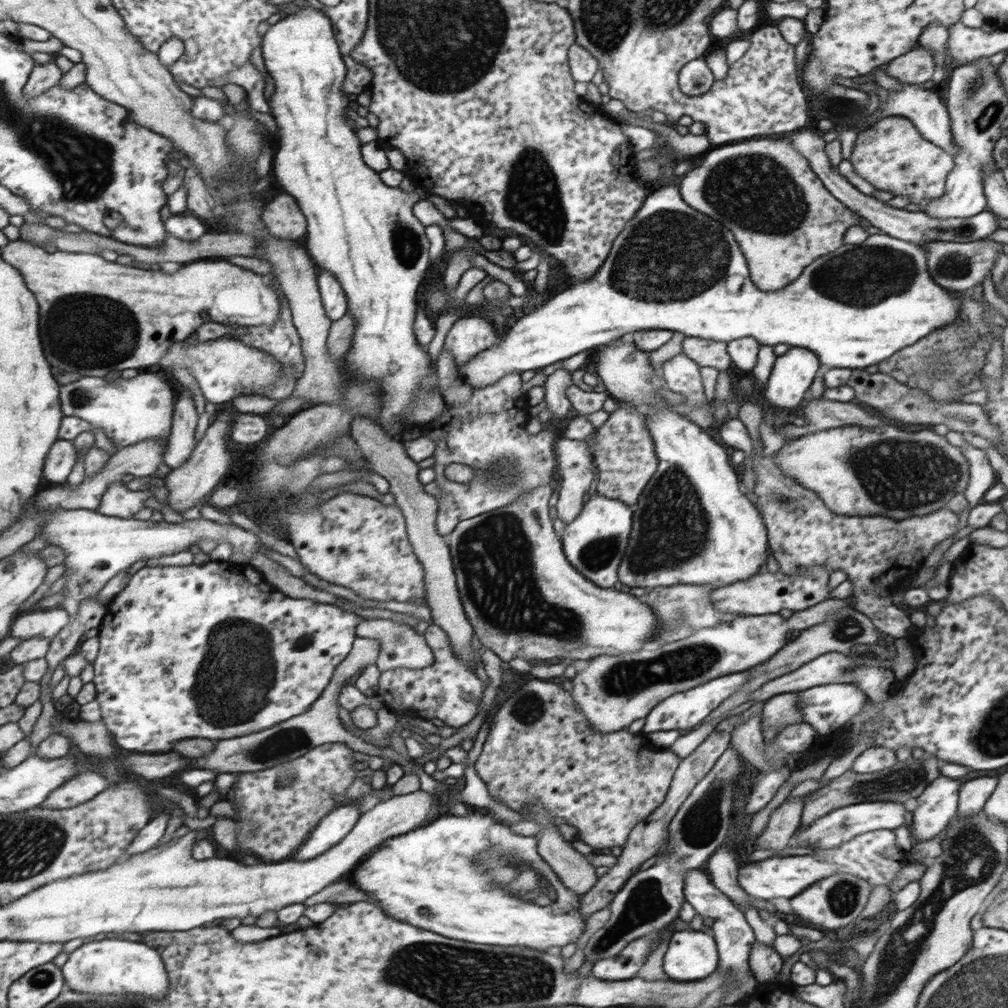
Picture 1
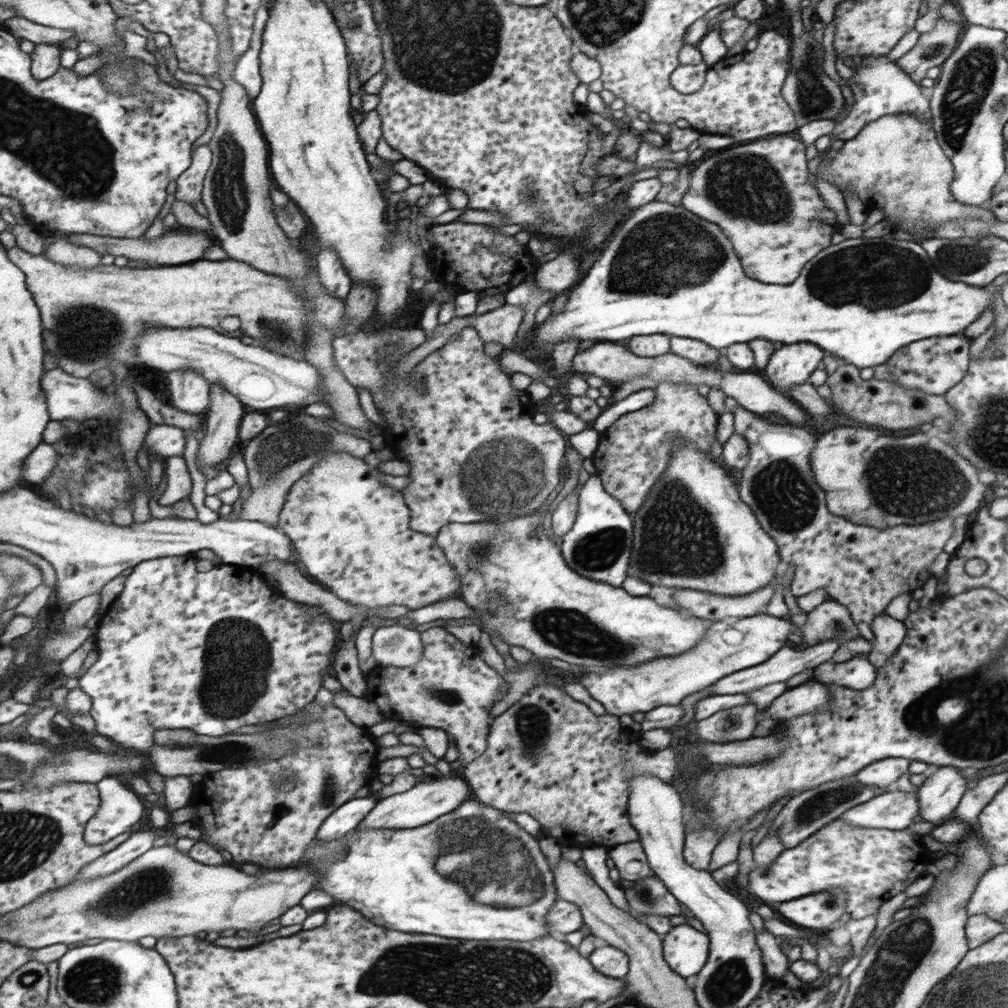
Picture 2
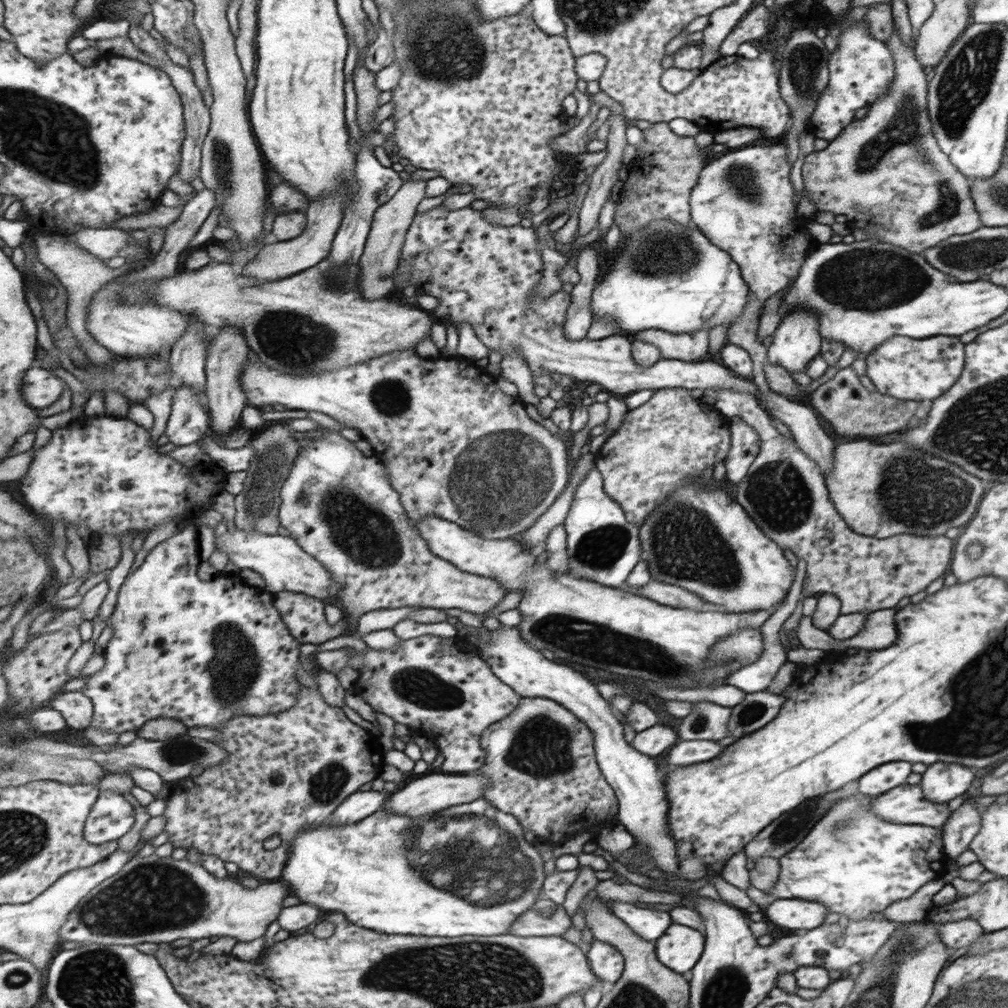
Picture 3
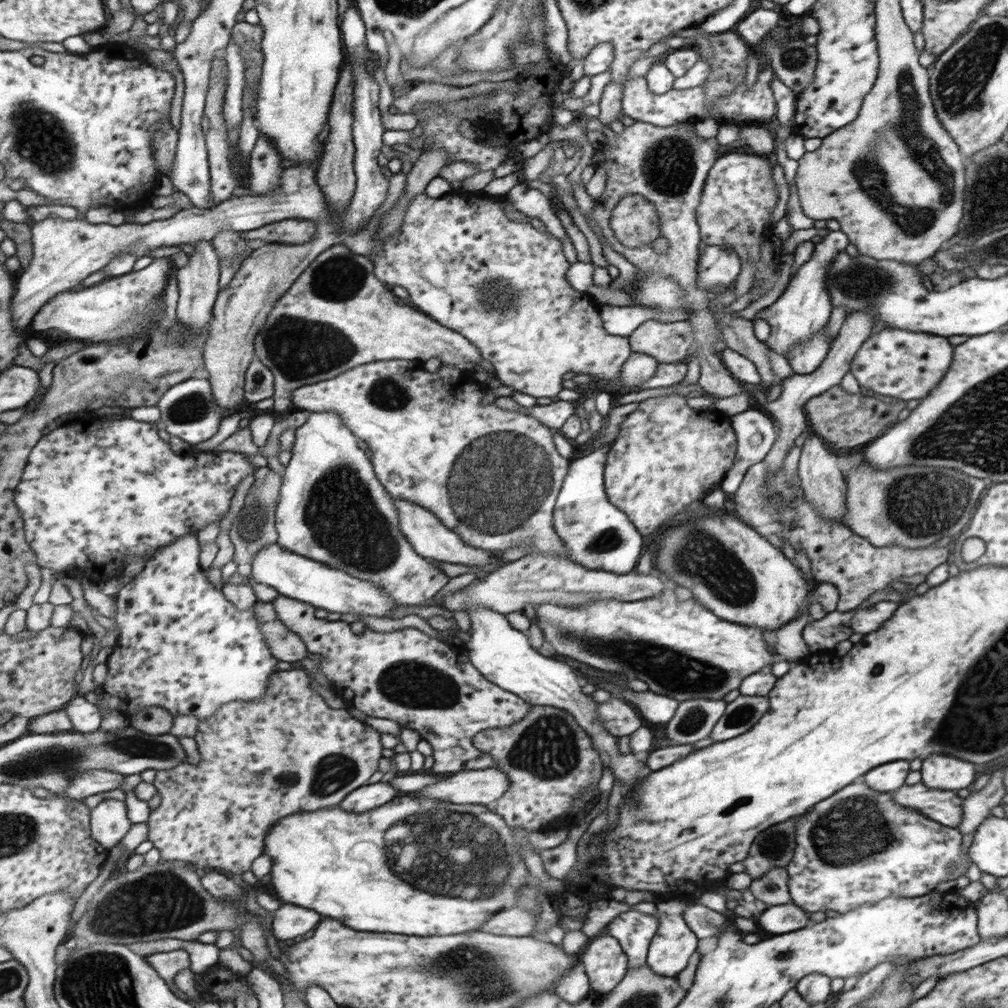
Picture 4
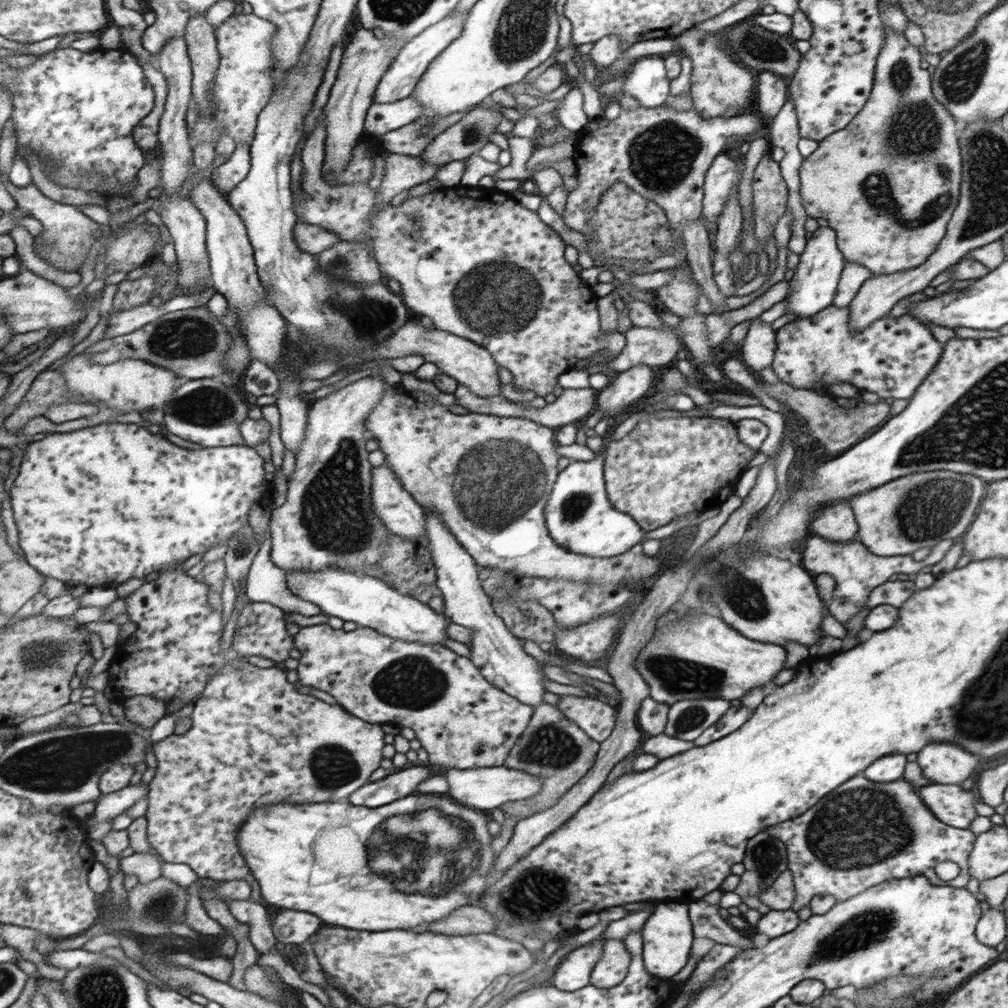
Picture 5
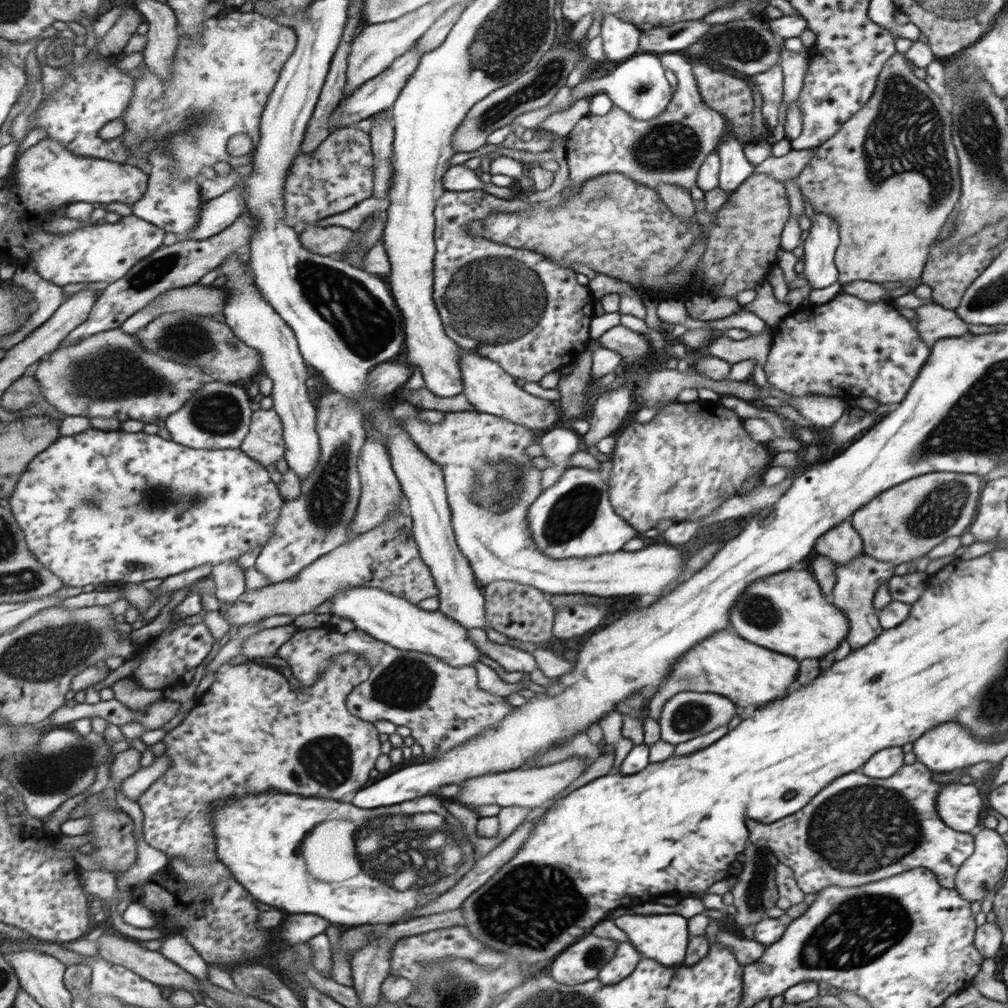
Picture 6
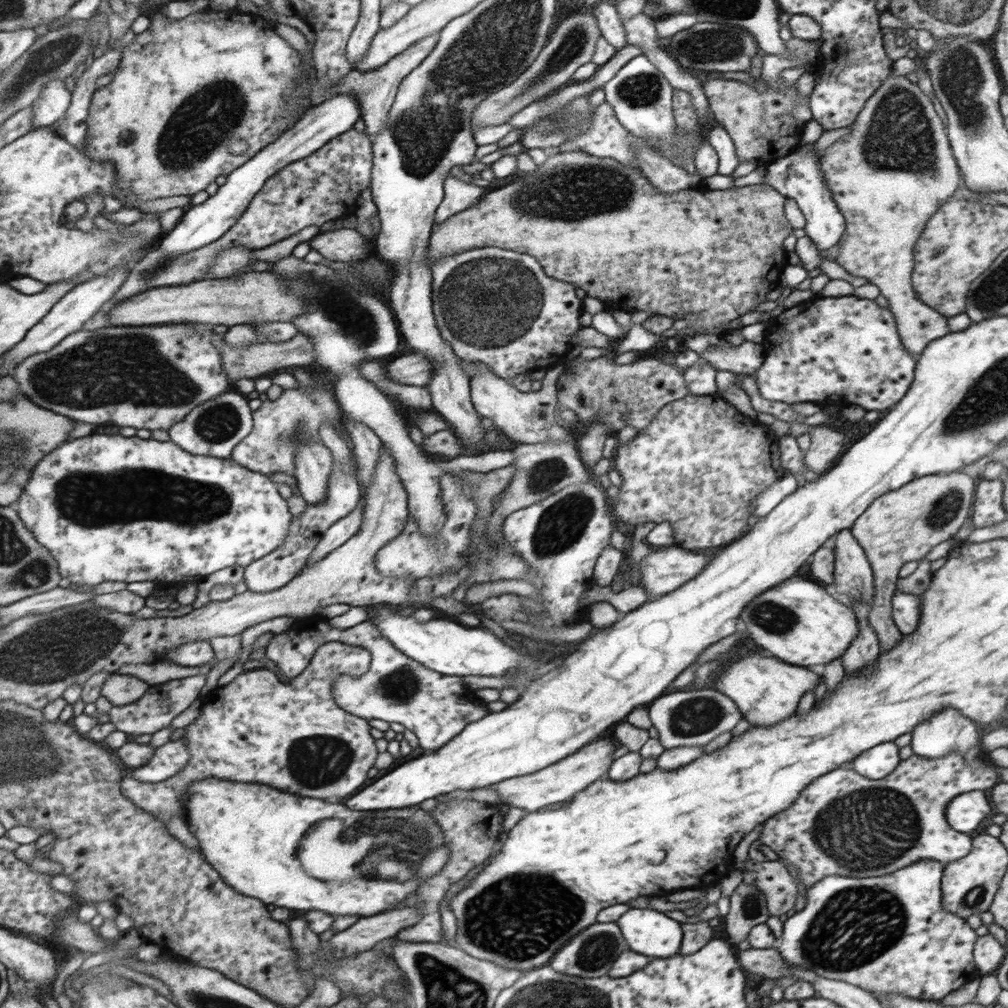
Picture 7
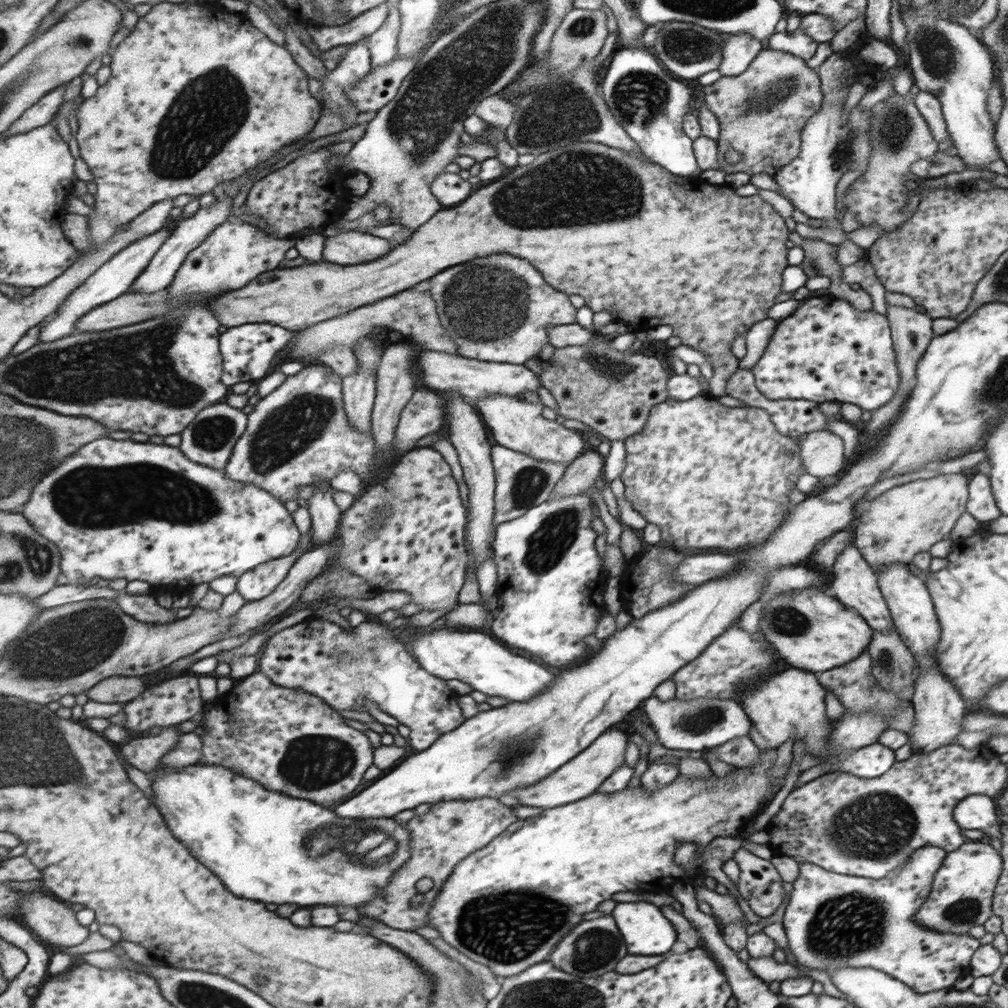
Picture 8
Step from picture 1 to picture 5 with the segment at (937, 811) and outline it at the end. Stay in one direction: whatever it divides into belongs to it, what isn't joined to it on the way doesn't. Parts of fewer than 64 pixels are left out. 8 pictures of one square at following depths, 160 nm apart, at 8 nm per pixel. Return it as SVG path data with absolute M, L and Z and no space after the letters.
M933 741L932 745L927 745L917 753L915 762L922 775L935 784L940 785L959 785L977 766L977 755L969 754L968 751L961 750L955 744L949 744L947 741Z

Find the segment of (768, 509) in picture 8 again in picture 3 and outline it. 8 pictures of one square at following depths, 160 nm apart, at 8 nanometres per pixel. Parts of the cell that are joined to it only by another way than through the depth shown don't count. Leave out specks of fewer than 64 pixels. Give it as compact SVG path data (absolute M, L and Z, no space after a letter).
M657 389L648 401L625 413L617 430L595 452L593 464L600 474L605 474L605 490L625 506L629 522L639 526L683 480L691 478L691 474L699 477L705 468L724 460L730 447L729 425L726 416L695 402L687 389Z

